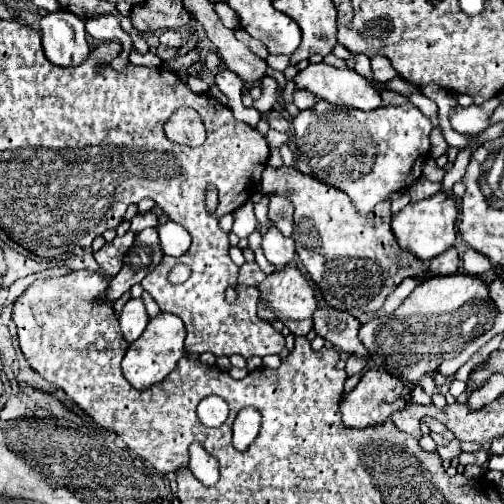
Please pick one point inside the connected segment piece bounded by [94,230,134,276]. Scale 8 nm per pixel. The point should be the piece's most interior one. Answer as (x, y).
(109, 257)

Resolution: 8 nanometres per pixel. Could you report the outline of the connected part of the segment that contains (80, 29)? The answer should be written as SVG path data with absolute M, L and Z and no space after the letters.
M52 12L40 20L42 48L46 58L56 66L78 66L90 54L84 22L66 12Z

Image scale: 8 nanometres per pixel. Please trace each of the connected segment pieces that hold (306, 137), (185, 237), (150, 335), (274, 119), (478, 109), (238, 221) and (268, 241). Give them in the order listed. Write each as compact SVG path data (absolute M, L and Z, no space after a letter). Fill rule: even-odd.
M318 100L312 108L298 112L292 120L294 136L296 136L296 166L302 174L314 176L316 180L334 186L346 192L352 198L352 204L358 212L366 214L374 208L374 204L390 198L394 192L412 186L414 180L422 174L422 164L426 160L430 148L430 120L412 104L404 102L400 106L382 106L370 112L362 110L340 110L336 104L326 100Z
M166 222L158 226L160 232L160 242L162 242L162 250L170 256L182 256L182 252L186 252L190 248L190 234L188 230L184 230L182 226L174 224L174 222Z
M160 312L158 316L150 318L150 322L148 322L146 330L142 332L142 336L128 346L128 352L122 360L124 376L138 390L150 388L158 380L166 378L176 368L178 360L184 356L184 338L186 338L186 330L184 330L182 320L176 314Z
M270 110L270 112L266 112L266 114L262 114L262 118L268 122L268 126L272 128L272 130L278 130L278 132L286 132L286 134L290 134L290 138L294 138L292 136L292 132L290 132L290 122L280 114L280 112L276 112L276 110Z
M490 98L482 104L472 104L472 106L456 104L450 112L450 126L456 132L478 134L490 126L490 112L494 112L498 104L500 104L498 98Z
M248 200L244 206L240 206L238 210L234 210L234 228L232 232L238 234L240 238L248 238L258 226L258 220L254 214L252 202Z
M270 226L266 230L266 234L262 236L262 250L264 250L264 256L268 258L268 262L272 262L276 268L288 266L296 252L294 240L282 236L282 232L278 232L278 228L274 228L274 226Z

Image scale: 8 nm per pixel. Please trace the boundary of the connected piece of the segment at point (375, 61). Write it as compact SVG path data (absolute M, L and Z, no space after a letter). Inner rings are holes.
M384 56L370 58L370 64L372 64L372 72L374 72L374 76L376 76L378 82L388 82L388 80L392 80L392 78L398 76L398 72L392 68L390 60L384 58Z

